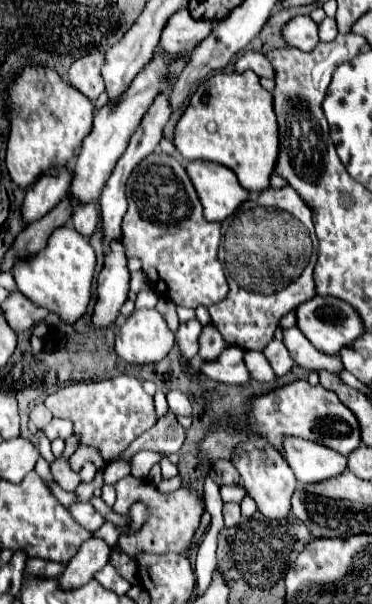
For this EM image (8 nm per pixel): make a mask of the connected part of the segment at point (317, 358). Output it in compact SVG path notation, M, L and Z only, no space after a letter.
M299 327L283 329L283 343L289 349L293 361L305 369L327 369L339 373L343 369L337 355L327 355L311 345L311 341L299 331Z

